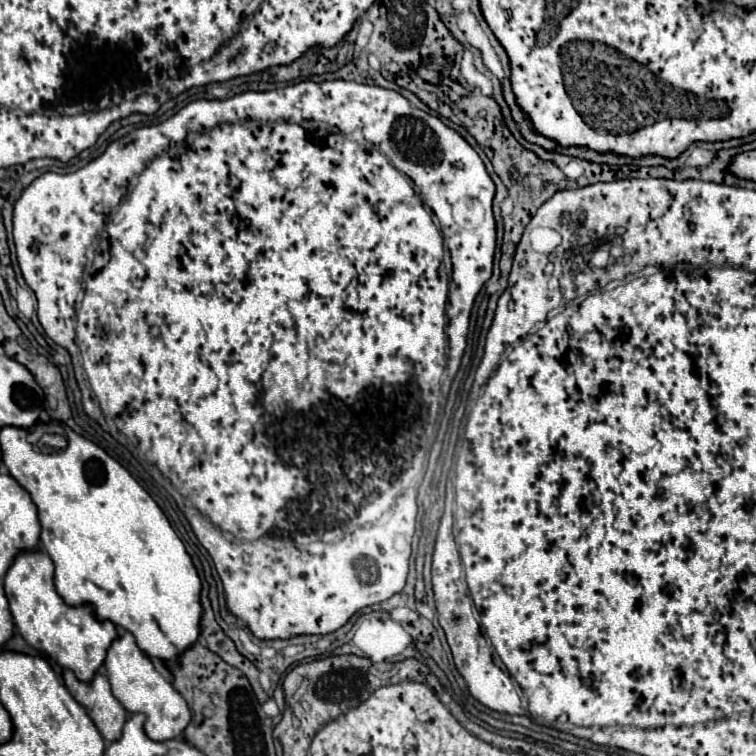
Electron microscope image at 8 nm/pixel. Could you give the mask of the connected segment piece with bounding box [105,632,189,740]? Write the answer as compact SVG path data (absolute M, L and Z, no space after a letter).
M125 632L111 642L105 658L105 674L111 682L113 696L125 706L125 710L143 712L147 716L145 732L151 740L171 740L183 736L185 724L189 724L189 708L173 684L155 670L149 656L139 650L133 634Z

